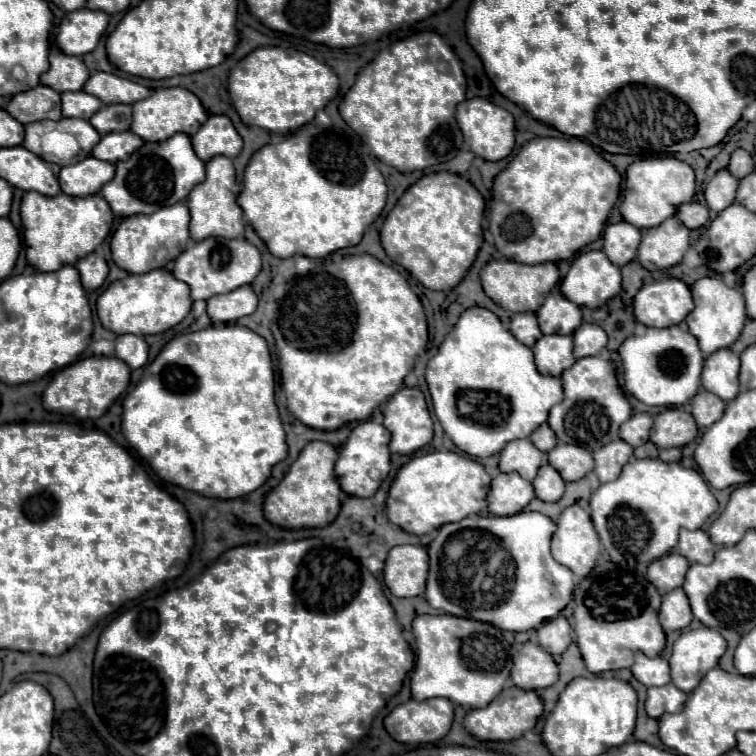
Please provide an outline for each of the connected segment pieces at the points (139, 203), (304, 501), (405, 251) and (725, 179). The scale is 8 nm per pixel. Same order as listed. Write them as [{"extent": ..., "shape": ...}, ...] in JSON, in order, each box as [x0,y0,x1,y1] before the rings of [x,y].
[{"extent":[101,133,205,215],"shape":[[[175,133],[161,143],[143,143],[129,159],[115,163],[115,177],[101,189],[111,209],[121,215],[153,213],[159,207],[185,201],[191,187],[203,181],[205,163],[195,155],[189,135]]]},{"extent":[263,441,341,529],"shape":[[[311,441],[303,447],[297,461],[291,465],[283,481],[267,495],[263,513],[265,519],[281,529],[303,529],[303,527],[325,527],[339,513],[341,487],[335,479],[335,461],[339,453],[333,445],[323,441]]]},{"extent":[381,171,485,291],"shape":[[[449,171],[429,173],[411,185],[387,215],[381,245],[427,289],[451,291],[473,265],[483,243],[483,213],[485,201],[471,181]]]},{"extent":[705,169,739,211],"shape":[[[727,169],[717,171],[717,175],[705,187],[705,201],[709,209],[713,211],[727,209],[735,201],[737,187],[739,187],[739,181]]]}]

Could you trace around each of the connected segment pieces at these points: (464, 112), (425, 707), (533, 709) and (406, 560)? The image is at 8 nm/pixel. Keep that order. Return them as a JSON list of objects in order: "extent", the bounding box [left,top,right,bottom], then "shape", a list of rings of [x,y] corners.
[{"extent":[455,97,515,161],"shape":[[[475,97],[475,99],[467,99],[467,101],[459,103],[455,117],[457,117],[457,123],[459,123],[461,131],[463,131],[467,147],[475,155],[479,155],[481,159],[499,161],[499,159],[509,157],[509,153],[513,151],[513,145],[515,145],[515,121],[513,121],[513,115],[509,111],[493,105],[487,99]]]},{"extent":[385,699,453,743],"shape":[[[409,699],[385,717],[387,733],[401,743],[439,741],[449,733],[451,723],[453,703],[449,699]]]},{"extent":[463,687,543,741],"shape":[[[519,687],[503,689],[487,707],[467,713],[463,725],[479,741],[513,741],[531,731],[543,713],[543,701],[535,691],[519,691]]]},{"extent":[385,545,427,597],"shape":[[[399,545],[385,561],[385,585],[395,597],[415,597],[425,593],[427,549],[419,545]]]}]

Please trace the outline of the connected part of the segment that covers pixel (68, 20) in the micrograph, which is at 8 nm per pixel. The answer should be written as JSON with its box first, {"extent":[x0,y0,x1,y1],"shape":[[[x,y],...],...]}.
{"extent":[57,9,109,55],"shape":[[[79,9],[71,11],[63,17],[57,33],[57,45],[67,55],[85,55],[91,53],[101,35],[105,33],[109,23],[109,15],[103,11]]]}

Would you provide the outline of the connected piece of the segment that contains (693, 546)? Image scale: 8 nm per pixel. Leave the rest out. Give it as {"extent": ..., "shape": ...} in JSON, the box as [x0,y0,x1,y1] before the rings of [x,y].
{"extent":[677,529,715,563],"shape":[[[681,529],[677,553],[681,553],[689,563],[711,563],[711,559],[715,559],[715,545],[703,529]]]}

